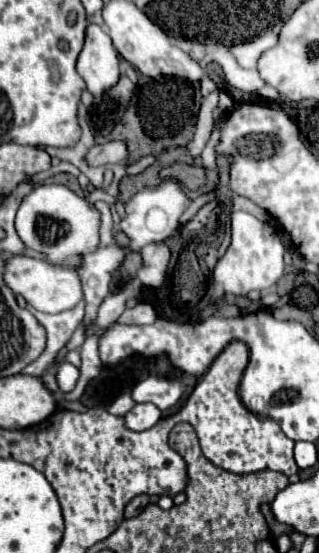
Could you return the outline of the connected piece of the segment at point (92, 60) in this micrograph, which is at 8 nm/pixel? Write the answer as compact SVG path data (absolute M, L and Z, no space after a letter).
M89 24L85 30L85 44L77 58L77 72L91 94L103 94L115 80L119 80L121 70L117 50L113 48L109 34L97 24Z

